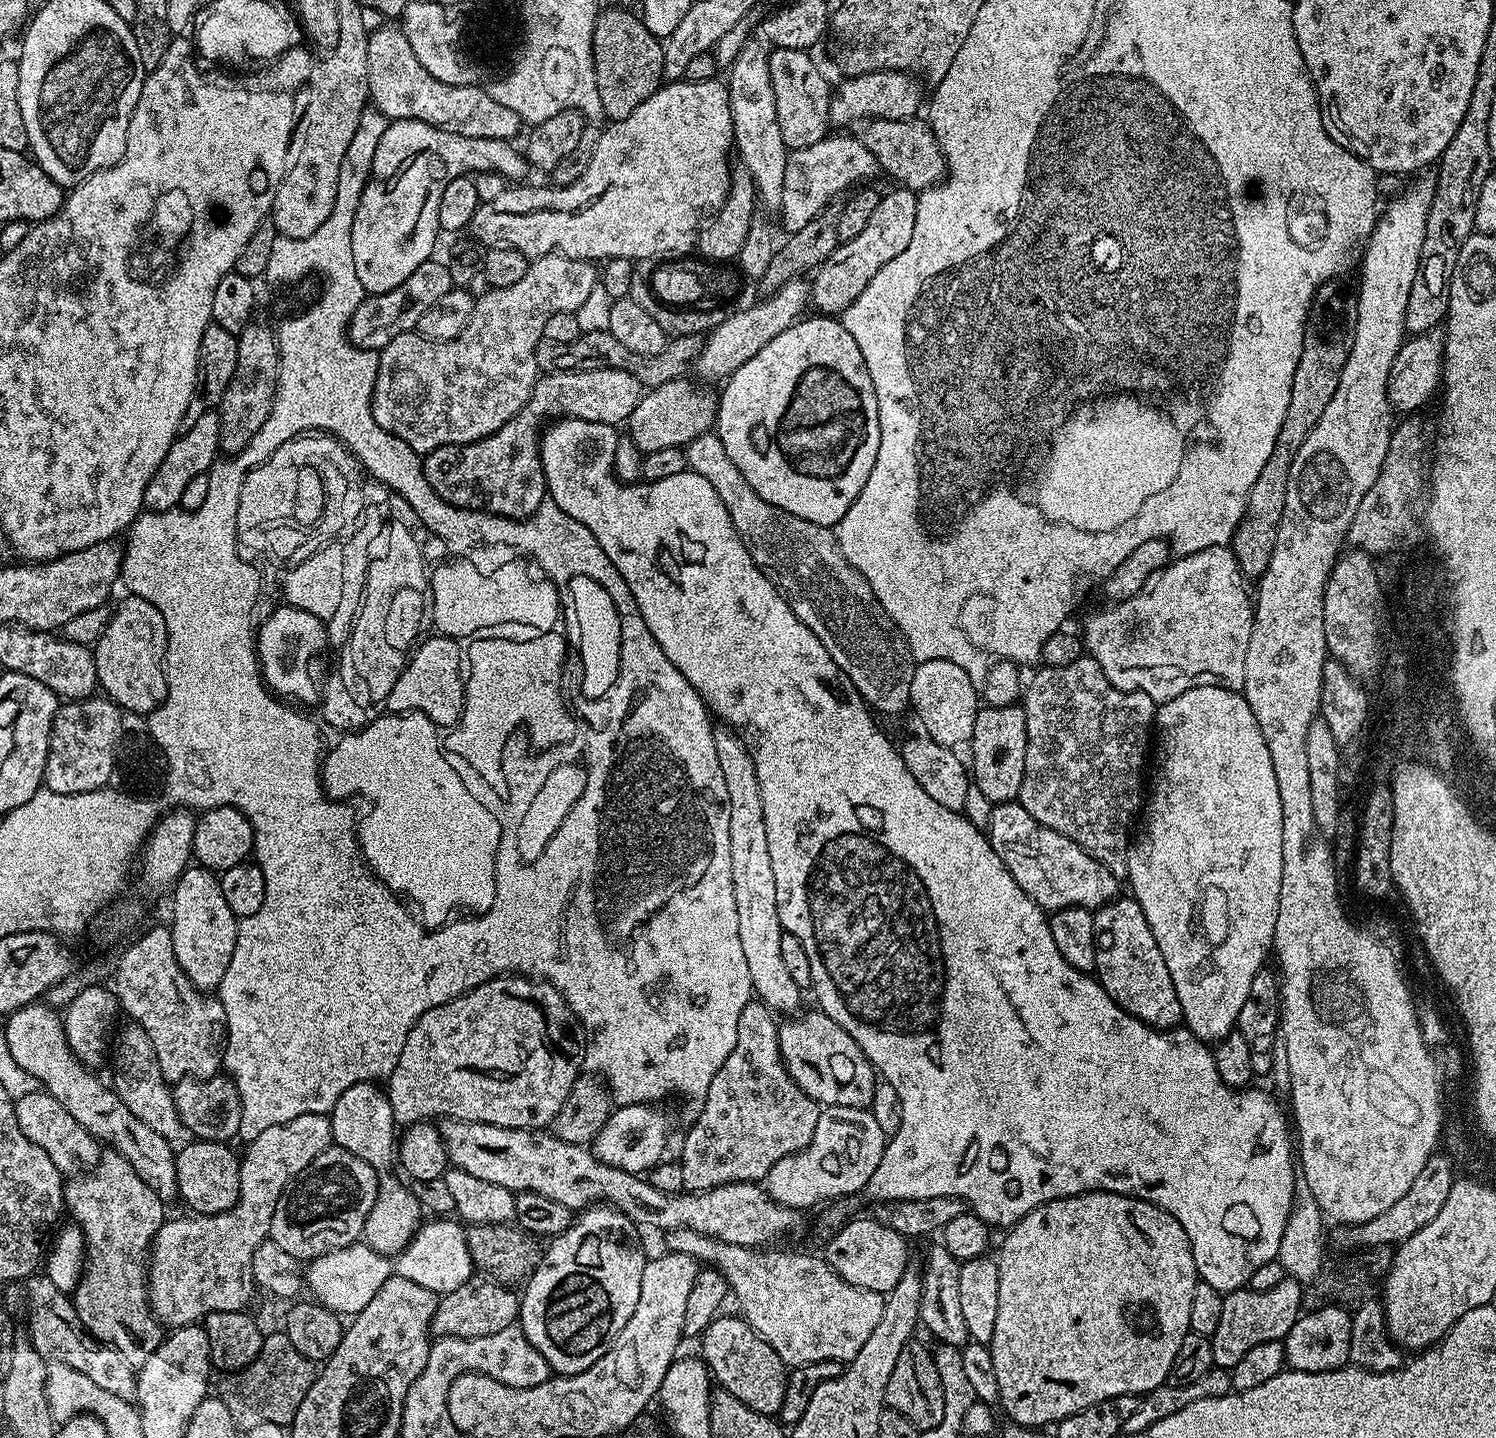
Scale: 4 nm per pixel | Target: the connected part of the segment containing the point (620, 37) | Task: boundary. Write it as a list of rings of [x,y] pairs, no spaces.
[[[608,8],[599,13],[592,39],[594,58],[594,78],[600,99],[600,111],[609,121],[621,120],[650,94],[661,88],[664,78],[664,44],[661,37],[650,34],[635,11],[626,12],[622,8]]]

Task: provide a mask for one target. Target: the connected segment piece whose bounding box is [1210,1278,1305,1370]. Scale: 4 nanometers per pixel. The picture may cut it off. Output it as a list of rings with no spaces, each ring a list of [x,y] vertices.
[[[1286,1278],[1270,1290],[1253,1292],[1245,1286],[1237,1292],[1225,1295],[1222,1306],[1222,1319],[1218,1321],[1218,1330],[1210,1337],[1212,1342],[1212,1363],[1217,1368],[1231,1370],[1238,1358],[1262,1342],[1283,1341],[1297,1319],[1302,1315],[1305,1289],[1296,1280]]]

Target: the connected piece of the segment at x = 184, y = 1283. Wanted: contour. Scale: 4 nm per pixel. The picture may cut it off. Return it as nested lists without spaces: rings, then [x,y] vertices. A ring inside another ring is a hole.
[[[322,1112],[298,1114],[298,1118],[290,1118],[290,1122],[270,1126],[270,1130],[262,1130],[258,1138],[247,1141],[245,1148],[248,1149],[242,1152],[240,1162],[240,1193],[236,1205],[229,1212],[217,1216],[187,1214],[188,1216],[180,1216],[177,1220],[168,1218],[158,1230],[146,1264],[149,1305],[156,1306],[161,1300],[165,1310],[180,1326],[203,1321],[211,1312],[245,1311],[252,1300],[252,1290],[254,1291],[252,1255],[260,1243],[269,1239],[268,1227],[278,1206],[278,1198],[306,1170],[306,1166],[310,1166],[310,1162],[314,1162],[314,1158],[318,1158],[318,1154],[325,1152],[332,1143],[331,1122]]]

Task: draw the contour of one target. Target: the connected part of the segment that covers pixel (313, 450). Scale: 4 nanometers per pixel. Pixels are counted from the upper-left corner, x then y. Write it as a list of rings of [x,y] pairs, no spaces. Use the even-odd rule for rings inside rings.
[[[293,436],[291,440],[282,442],[278,450],[274,450],[274,454],[270,454],[270,458],[266,458],[260,465],[266,468],[268,484],[242,482],[244,500],[238,498],[240,513],[236,515],[236,538],[239,547],[249,557],[265,556],[266,559],[277,560],[285,566],[300,564],[325,544],[333,543],[339,532],[347,533],[361,519],[366,507],[364,488],[360,485],[362,472],[356,457],[335,436]]]

